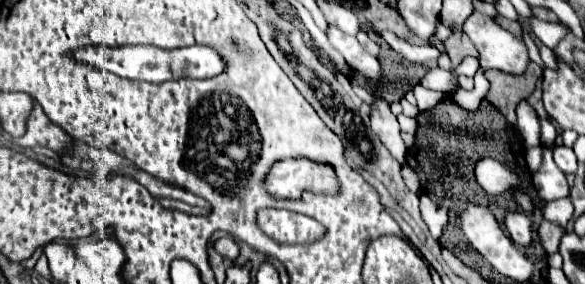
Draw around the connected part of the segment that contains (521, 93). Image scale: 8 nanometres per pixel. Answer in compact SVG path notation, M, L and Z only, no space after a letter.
M530 63L522 77L508 75L502 71L486 71L486 79L490 81L490 91L486 93L486 101L490 101L510 123L516 123L516 105L526 101L534 87L532 79L536 81L536 63Z

